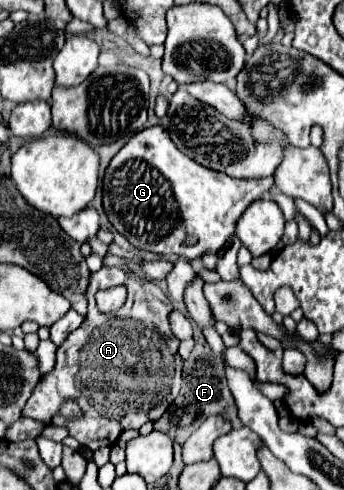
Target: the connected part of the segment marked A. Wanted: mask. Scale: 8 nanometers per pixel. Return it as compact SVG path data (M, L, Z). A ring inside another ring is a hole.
M102 266L98 272L90 276L90 284L86 288L88 300L88 314L78 330L74 330L66 342L58 348L58 360L54 370L44 376L38 386L34 388L32 396L28 398L22 414L42 422L44 426L64 426L68 428L70 436L74 436L84 448L98 450L104 446L114 446L118 436L124 430L138 430L148 420L158 420L172 400L180 392L182 382L182 358L178 354L178 338L172 336L168 316L174 310L168 296L156 286L152 280L146 280L138 274L126 274L122 268L106 268ZM116 284L124 284L128 288L128 300L116 314L104 314L98 310L94 294L100 288L110 288ZM70 396L84 396L84 416L80 418L64 418L60 416L60 406Z

